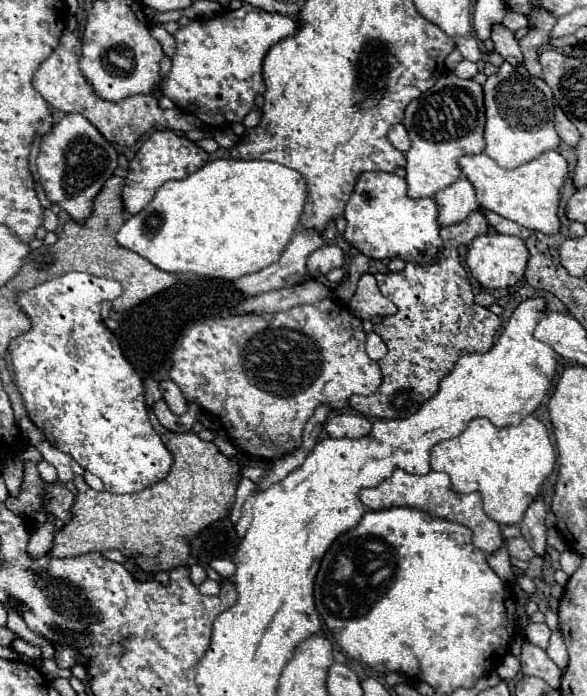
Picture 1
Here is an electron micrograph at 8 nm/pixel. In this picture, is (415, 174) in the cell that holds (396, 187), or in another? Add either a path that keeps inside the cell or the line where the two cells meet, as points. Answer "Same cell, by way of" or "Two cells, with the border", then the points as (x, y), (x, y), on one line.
Two cells, with the border (405, 178), (405, 181), (408, 183), (408, 196), (410, 198), (420, 199), (434, 197)

